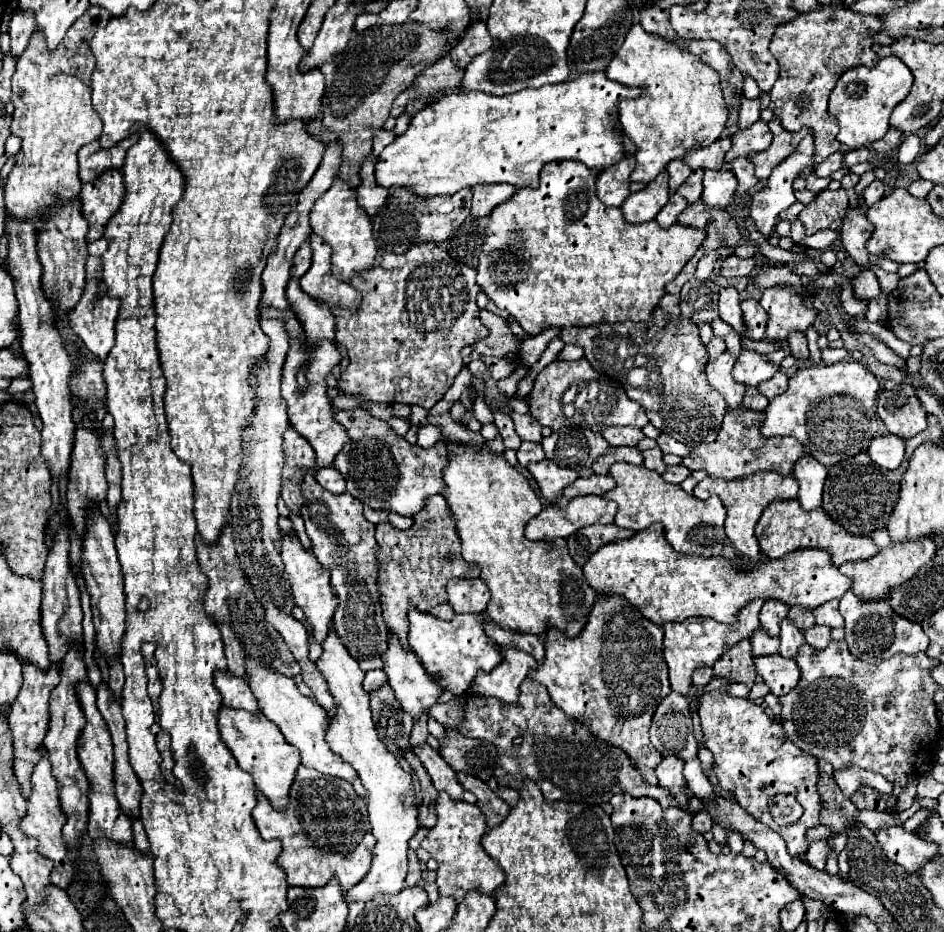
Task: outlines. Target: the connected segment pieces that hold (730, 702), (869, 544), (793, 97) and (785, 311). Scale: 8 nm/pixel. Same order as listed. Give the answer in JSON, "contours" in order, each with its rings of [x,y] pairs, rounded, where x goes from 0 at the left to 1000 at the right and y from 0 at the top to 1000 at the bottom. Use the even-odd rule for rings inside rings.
{"contours":[[[[766,740],[749,742],[740,749],[740,770],[743,783],[747,792],[747,800],[755,809],[757,828],[762,835],[762,843],[766,848],[774,848],[787,869],[791,869],[800,880],[817,886],[832,903],[838,916],[846,918],[855,914],[853,893],[868,884],[868,824],[865,813],[846,805],[829,779],[821,775],[817,768],[808,764],[806,758],[791,749],[776,749]],[[821,852],[840,852],[844,861],[851,865],[851,876],[838,886],[821,884],[815,871],[815,858]]],[[[844,534],[817,536],[800,564],[800,575],[804,579],[806,590],[813,594],[813,599],[827,599],[834,592],[844,588],[874,588],[874,590],[880,590],[882,603],[891,607],[897,601],[914,601],[931,592],[923,575],[906,575],[897,571],[893,564],[882,560],[882,556],[878,556],[878,552],[872,545],[863,545],[857,549],[851,547]]],[[[893,4],[872,6],[846,15],[838,24],[832,24],[825,28],[825,32],[821,32],[821,39],[817,43],[817,58],[825,64],[827,79],[815,99],[815,116],[823,127],[827,127],[832,139],[842,142],[849,135],[857,135],[861,139],[865,155],[863,176],[868,176],[870,172],[874,172],[891,159],[891,155],[885,148],[889,135],[885,127],[876,122],[878,101],[895,75],[906,73],[910,69],[927,71],[931,67],[923,49],[927,41],[925,34],[933,32],[935,24],[931,21],[931,17],[910,15],[901,9],[895,9]]],[[[819,307],[808,313],[806,328],[815,337],[813,358],[815,367],[832,367],[834,354],[855,354],[863,343],[863,333],[853,328],[853,318],[840,307]]]]}

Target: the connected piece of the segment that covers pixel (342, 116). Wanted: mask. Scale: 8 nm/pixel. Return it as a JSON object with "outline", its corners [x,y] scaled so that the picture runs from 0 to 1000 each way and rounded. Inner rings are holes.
{"outline":[[[433,19],[427,26],[397,26],[378,34],[363,58],[355,58],[351,67],[340,71],[346,86],[342,101],[342,135],[355,142],[363,152],[359,191],[370,195],[372,202],[380,200],[380,178],[385,176],[385,170],[393,165],[395,142],[412,127],[416,107],[431,97],[452,71],[461,69],[474,56],[474,41],[465,32],[457,32]]]}

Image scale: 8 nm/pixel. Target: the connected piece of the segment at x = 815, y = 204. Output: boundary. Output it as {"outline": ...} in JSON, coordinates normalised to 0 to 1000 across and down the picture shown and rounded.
{"outline":[[[889,202],[887,206],[872,204],[863,210],[859,219],[851,223],[851,227],[846,230],[846,236],[851,238],[855,253],[859,253],[868,247],[876,247],[880,238],[887,234],[893,234],[897,225],[899,225],[899,210],[893,202]]]}

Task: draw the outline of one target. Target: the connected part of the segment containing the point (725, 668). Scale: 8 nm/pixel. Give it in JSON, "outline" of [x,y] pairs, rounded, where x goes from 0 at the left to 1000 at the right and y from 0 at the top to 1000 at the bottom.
{"outline":[[[789,685],[787,689],[770,697],[766,704],[762,704],[755,715],[755,721],[762,727],[772,727],[776,732],[787,732],[791,736],[798,736],[802,727],[802,719],[798,715],[796,687]]]}

